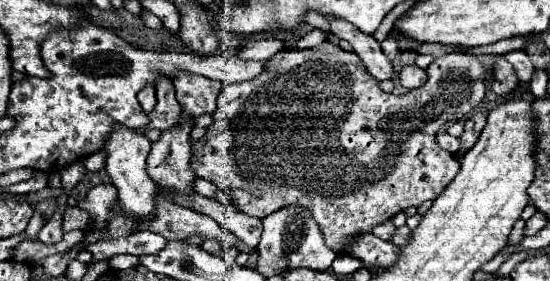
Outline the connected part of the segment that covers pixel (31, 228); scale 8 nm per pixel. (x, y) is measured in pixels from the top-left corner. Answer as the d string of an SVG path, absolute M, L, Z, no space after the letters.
M34 210L34 216L30 218L28 228L26 228L26 234L30 236L30 240L36 240L36 234L40 228L42 228L42 214L40 214L40 210Z

